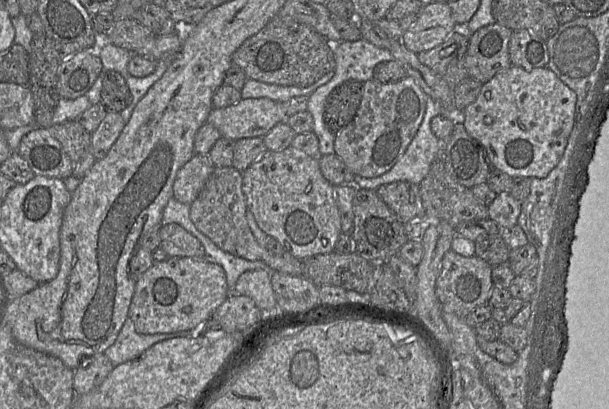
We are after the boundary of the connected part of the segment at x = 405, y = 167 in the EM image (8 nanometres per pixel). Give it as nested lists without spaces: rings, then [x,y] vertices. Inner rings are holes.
[[[428,95],[425,114],[418,131],[397,163],[378,177],[355,177],[354,186],[377,190],[381,185],[396,181],[419,185],[442,151],[442,141],[434,135],[431,129],[431,119],[441,114],[440,103]]]

